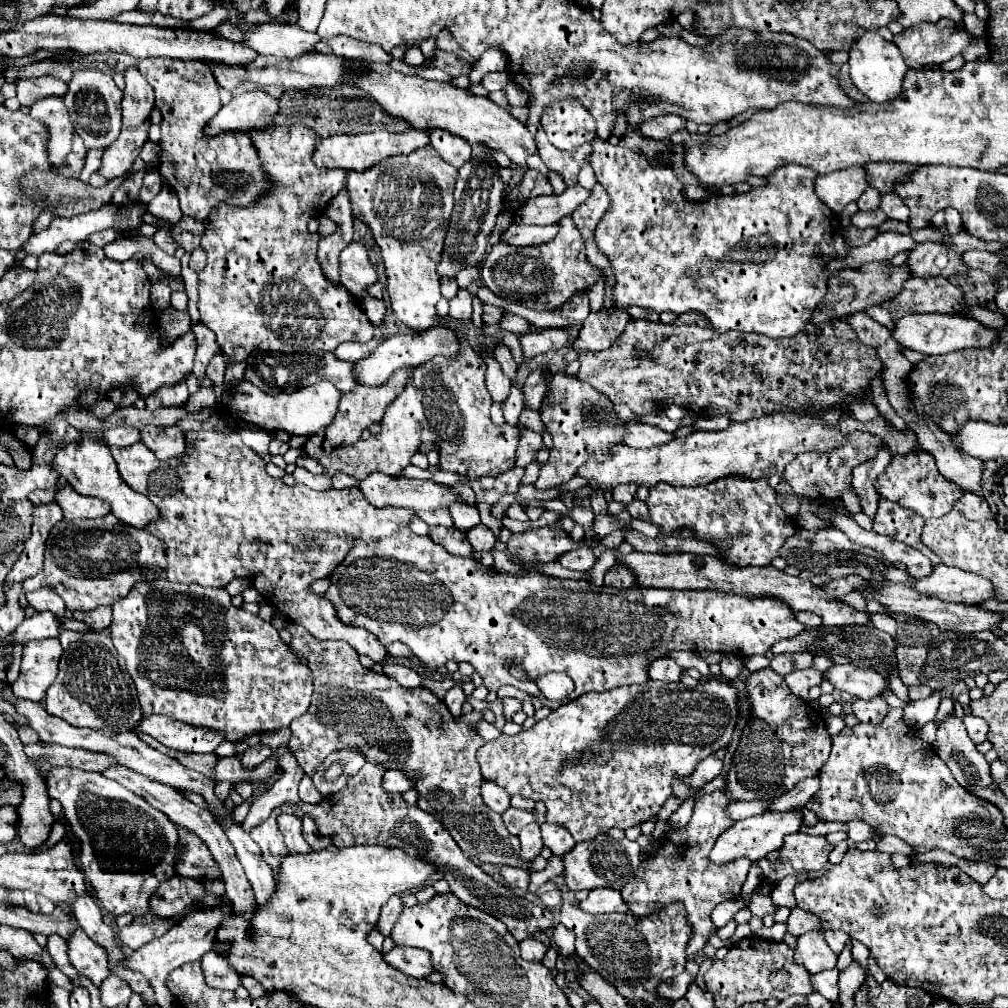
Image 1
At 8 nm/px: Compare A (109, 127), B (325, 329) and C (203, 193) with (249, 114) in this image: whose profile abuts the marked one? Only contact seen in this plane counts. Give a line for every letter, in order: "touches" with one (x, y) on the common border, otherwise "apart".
A: apart
B: touches (260, 127)
C: touches (223, 130)

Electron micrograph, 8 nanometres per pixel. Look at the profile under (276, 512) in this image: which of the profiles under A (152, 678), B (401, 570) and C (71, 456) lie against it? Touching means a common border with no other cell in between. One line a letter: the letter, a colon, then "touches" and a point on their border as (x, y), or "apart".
A: touches (191, 584)
B: touches (349, 624)
C: touches (133, 488)

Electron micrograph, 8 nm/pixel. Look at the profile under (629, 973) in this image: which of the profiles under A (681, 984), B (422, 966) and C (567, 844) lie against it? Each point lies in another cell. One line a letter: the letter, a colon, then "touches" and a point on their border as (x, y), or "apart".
A: touches (665, 980)
B: apart
C: apart

